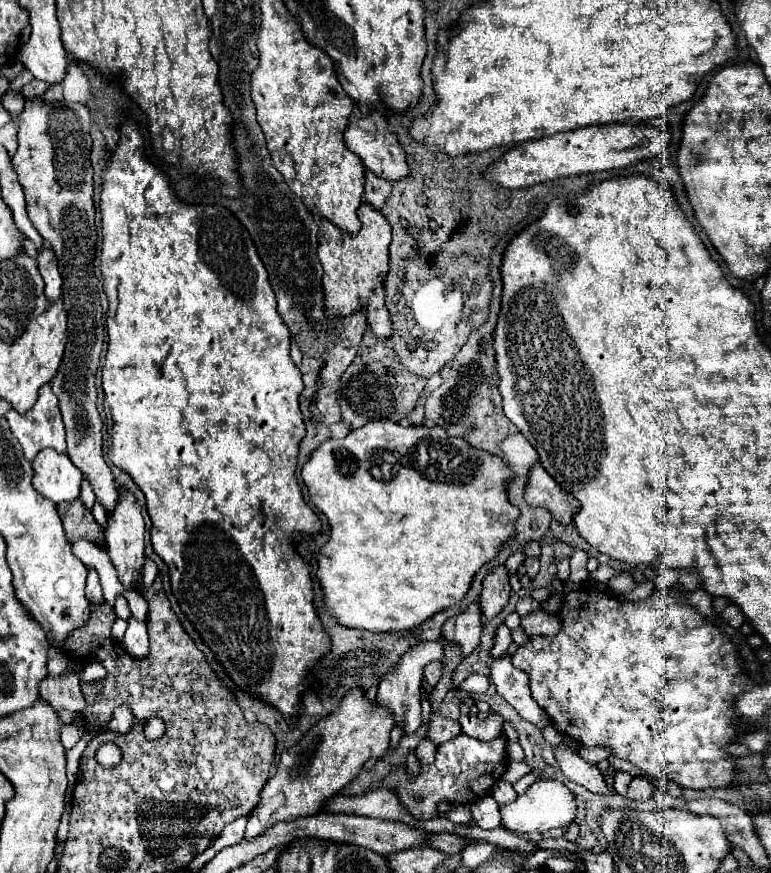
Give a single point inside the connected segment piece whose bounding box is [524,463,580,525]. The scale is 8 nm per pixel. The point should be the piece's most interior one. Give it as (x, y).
(542, 491)

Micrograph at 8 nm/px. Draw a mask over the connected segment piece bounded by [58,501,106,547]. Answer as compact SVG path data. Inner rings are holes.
M82 501L74 503L60 503L58 505L60 519L66 529L68 541L76 541L80 537L88 537L88 541L104 547L104 533L100 531L98 523L94 521L92 513L82 505Z

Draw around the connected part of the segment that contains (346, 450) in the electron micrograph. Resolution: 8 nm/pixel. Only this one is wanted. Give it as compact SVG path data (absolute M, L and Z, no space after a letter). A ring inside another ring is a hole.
M372 421L360 429L350 431L344 439L328 439L324 441L308 459L308 463L302 467L302 479L308 485L312 503L326 515L330 521L332 533L330 541L322 547L320 557L320 569L316 577L320 579L320 585L326 595L326 605L332 611L334 619L340 625L354 627L354 629L368 629L368 631L406 631L420 627L426 619L432 619L436 613L456 605L462 601L470 589L470 583L474 575L490 561L494 561L504 547L508 539L516 535L514 523L520 515L520 511L508 501L506 489L508 481L516 479L516 475L504 465L504 461L488 451L476 449L470 445L464 437L448 437L444 427L426 427L426 425L398 425L392 421Z

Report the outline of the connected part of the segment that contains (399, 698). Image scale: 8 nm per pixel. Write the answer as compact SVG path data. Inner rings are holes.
M422 643L422 645L416 645L414 649L410 649L400 659L400 663L388 673L388 677L384 677L382 683L378 685L376 703L394 713L394 725L402 727L402 735L412 735L422 725L422 719L420 719L420 683L422 683L422 669L430 661L444 663L444 649L440 643Z

